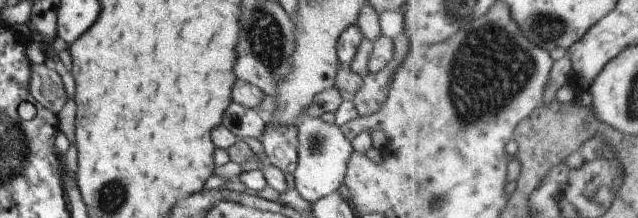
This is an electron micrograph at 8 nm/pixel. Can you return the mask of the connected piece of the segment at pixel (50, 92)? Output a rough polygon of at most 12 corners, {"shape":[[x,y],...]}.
{"shape":[[29,64],[30,97],[53,115],[66,93],[53,65]]}

